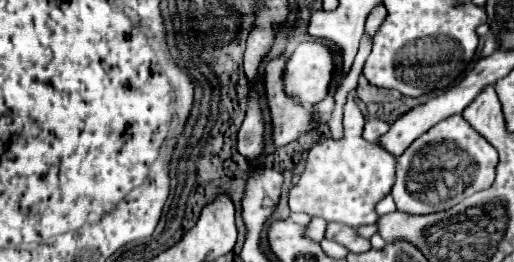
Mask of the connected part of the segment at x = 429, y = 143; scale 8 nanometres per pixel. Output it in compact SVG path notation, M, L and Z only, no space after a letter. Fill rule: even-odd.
M454 114L420 138L396 160L396 182L392 186L392 198L396 202L398 212L408 214L430 214L448 210L454 204L462 202L466 196L482 192L492 186L494 172L498 164L498 152L492 144L486 142L484 136L476 134L472 126L460 116ZM412 164L412 190L408 182L408 172Z

